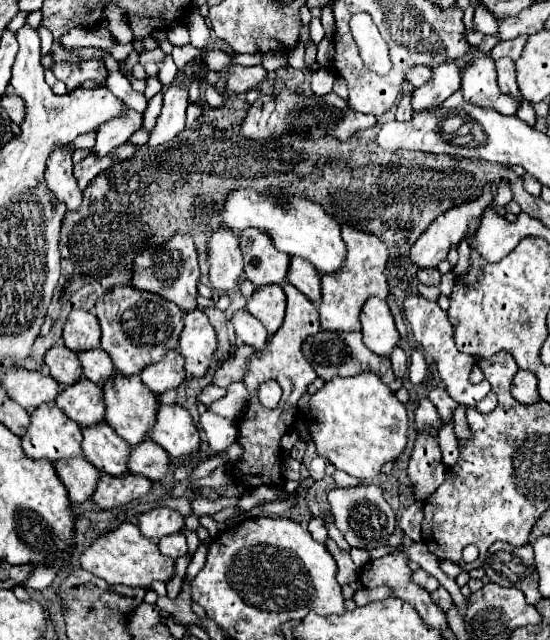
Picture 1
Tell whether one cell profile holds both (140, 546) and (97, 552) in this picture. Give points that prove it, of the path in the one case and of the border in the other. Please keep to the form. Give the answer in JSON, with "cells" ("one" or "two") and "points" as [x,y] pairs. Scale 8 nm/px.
{"cells":"one","points":[[120,561]]}

